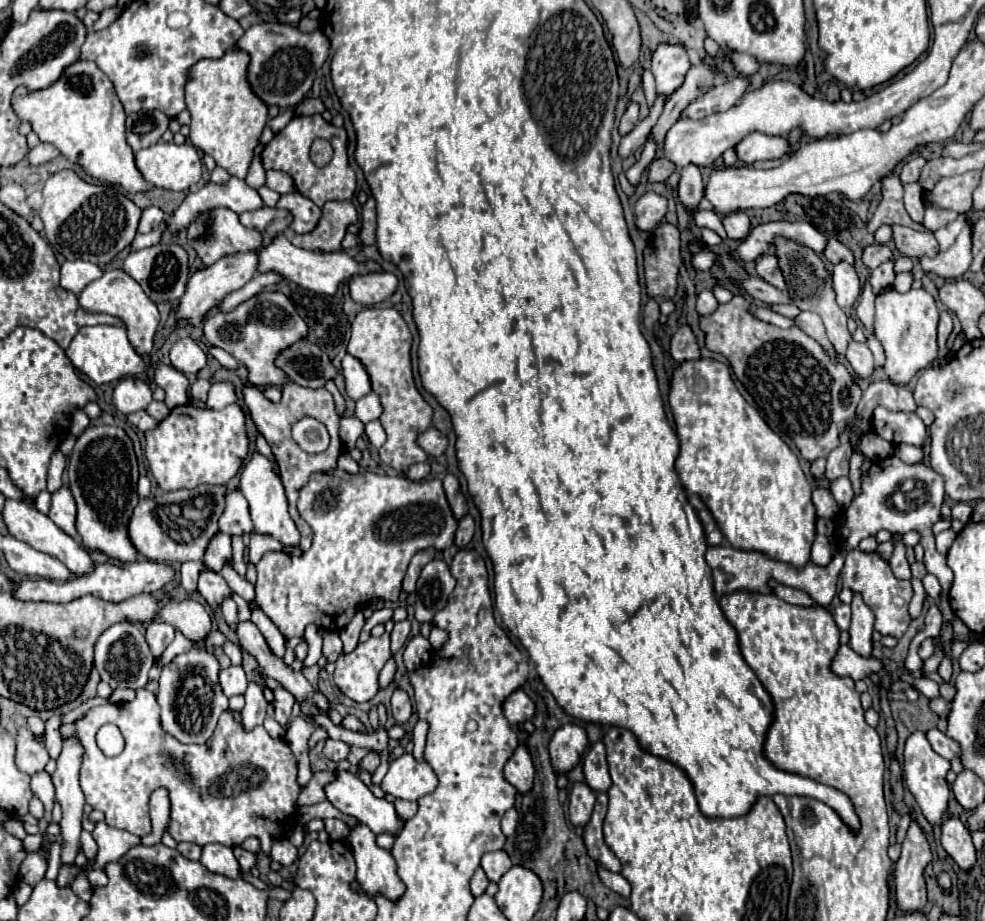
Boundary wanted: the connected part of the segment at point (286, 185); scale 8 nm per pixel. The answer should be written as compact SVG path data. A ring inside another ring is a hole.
M267 169L267 187L277 191L277 193L291 193L293 191L293 179L287 173Z

